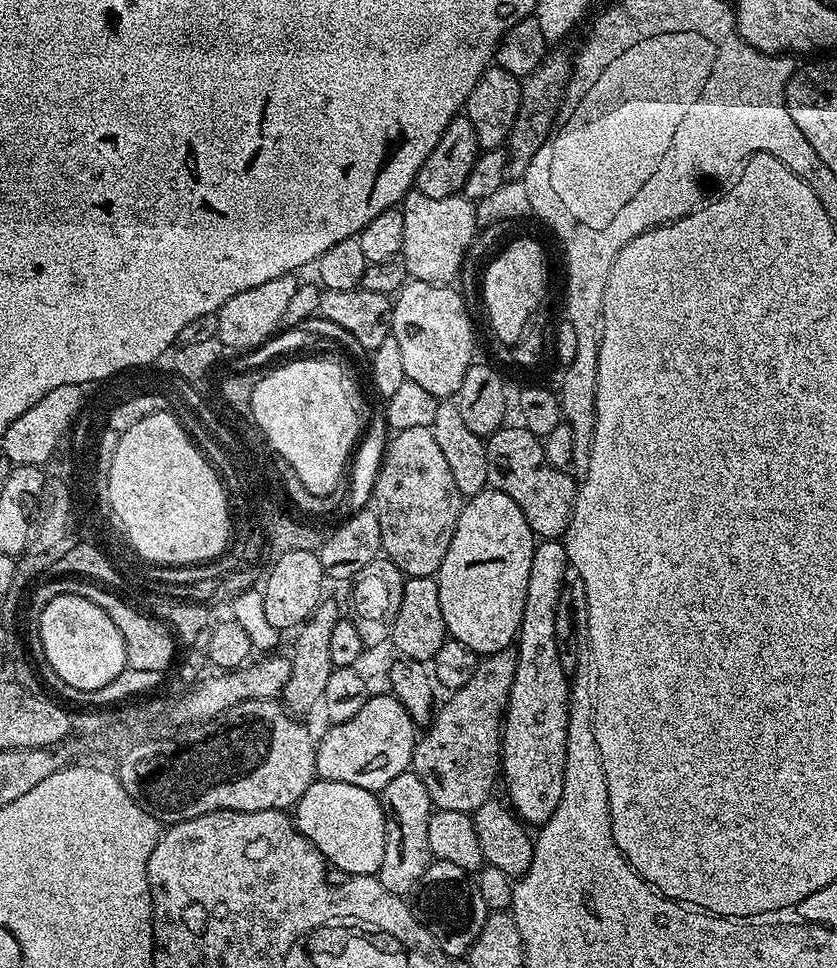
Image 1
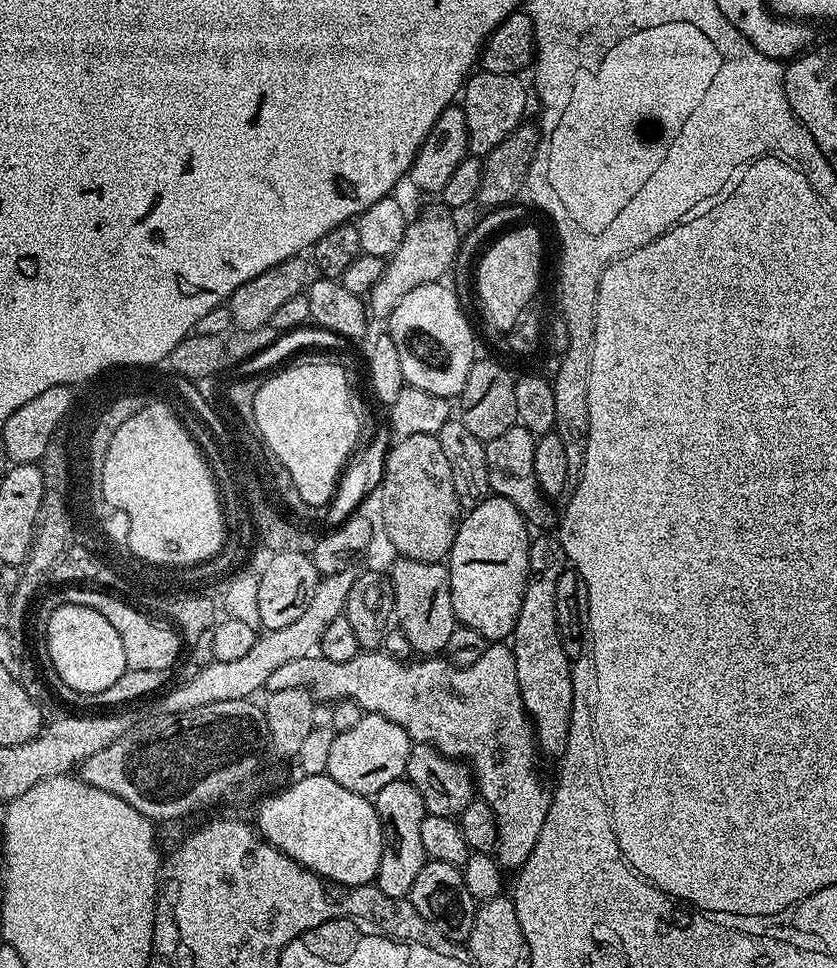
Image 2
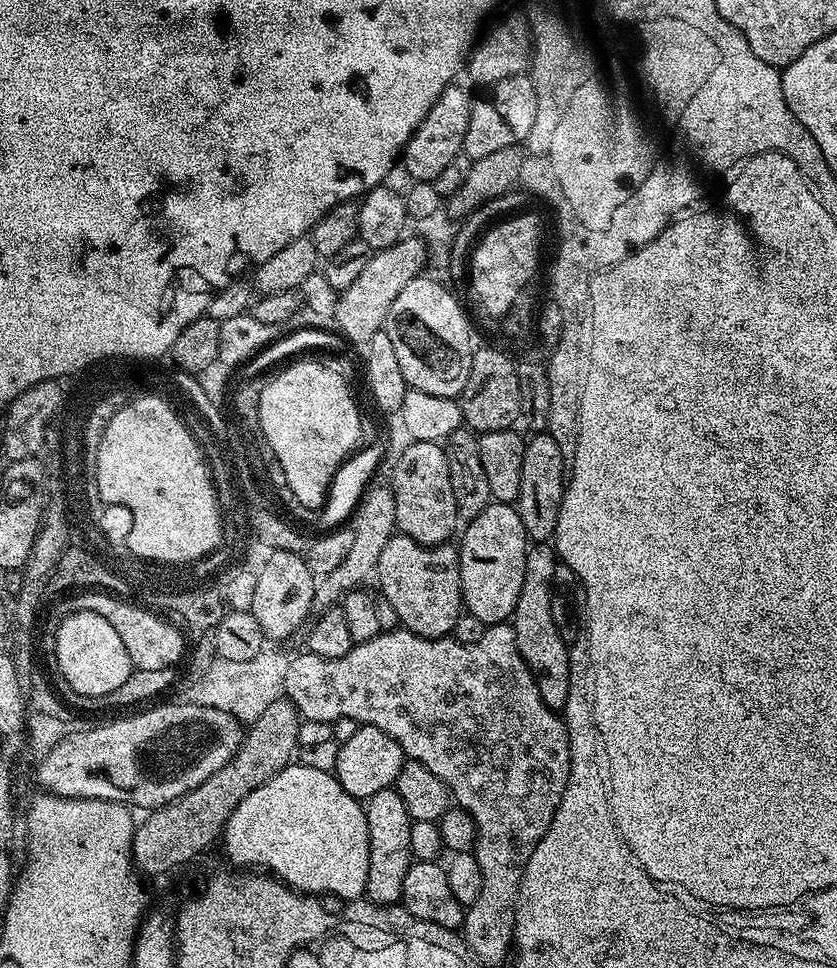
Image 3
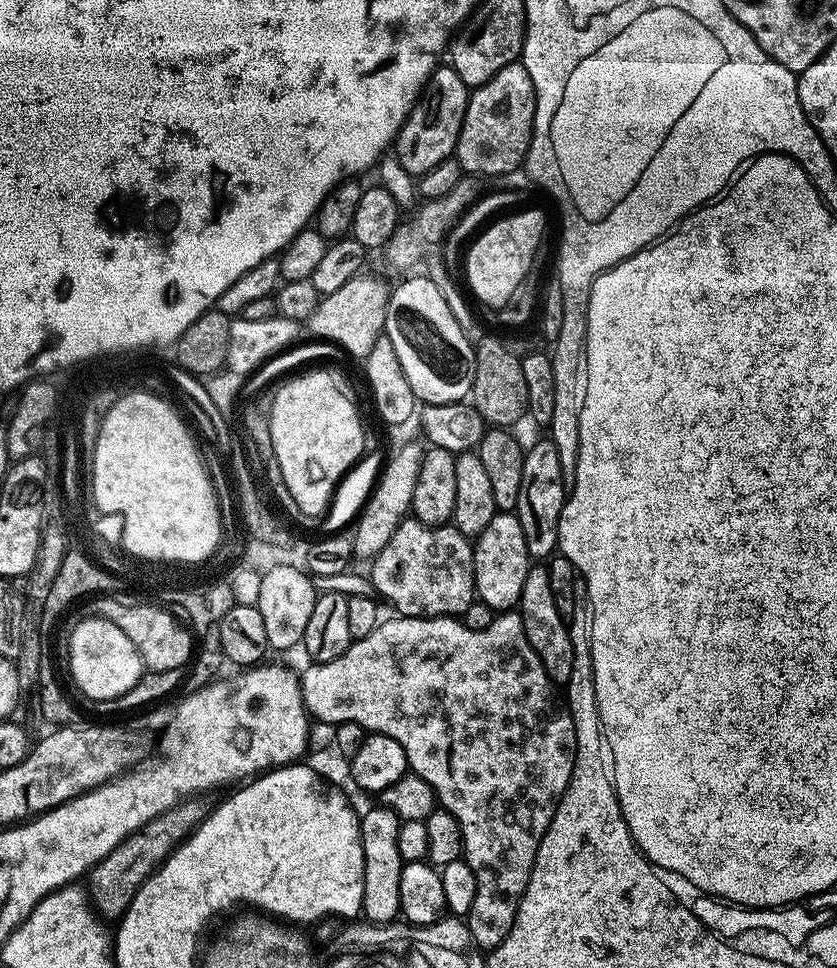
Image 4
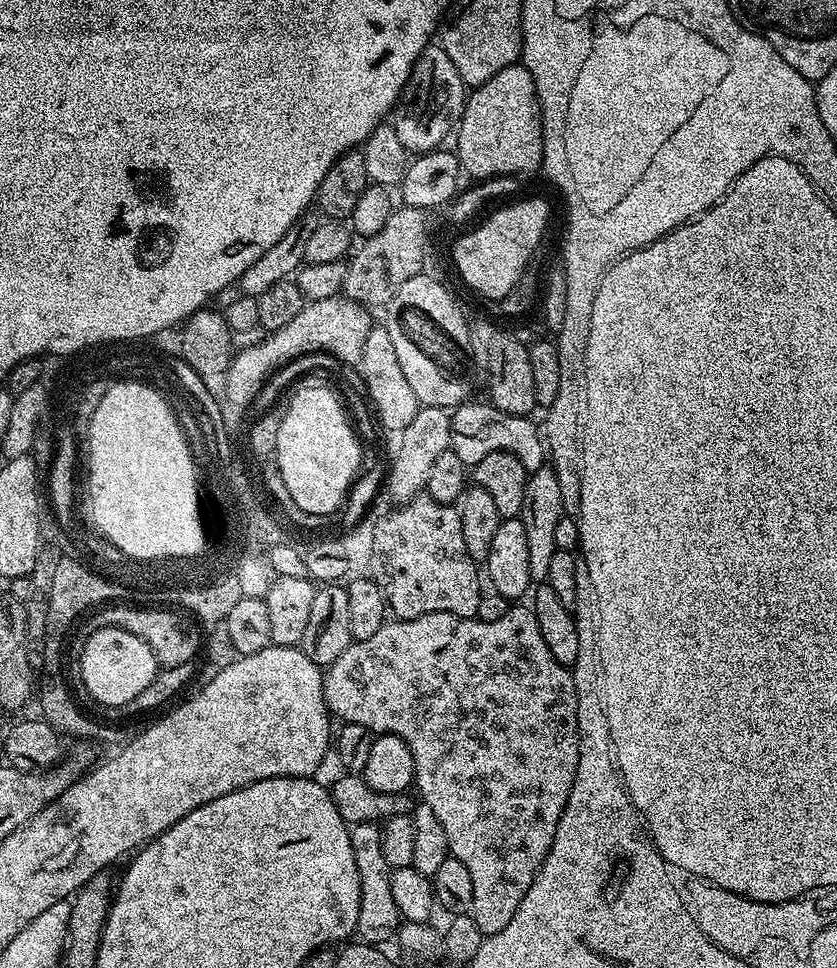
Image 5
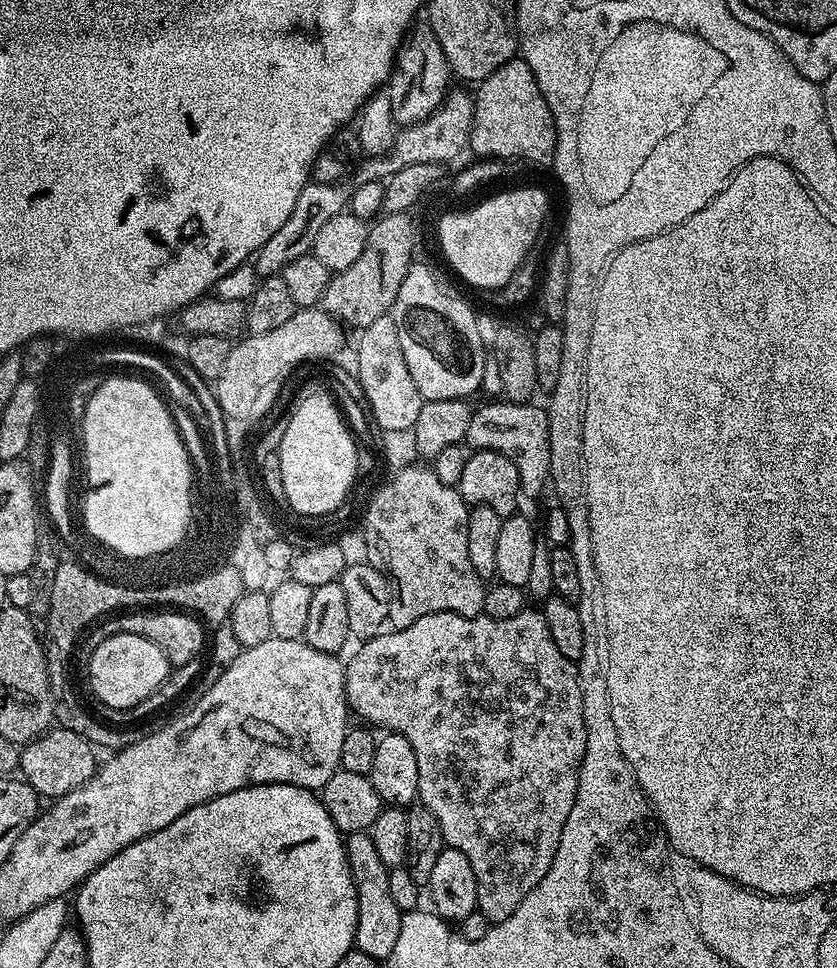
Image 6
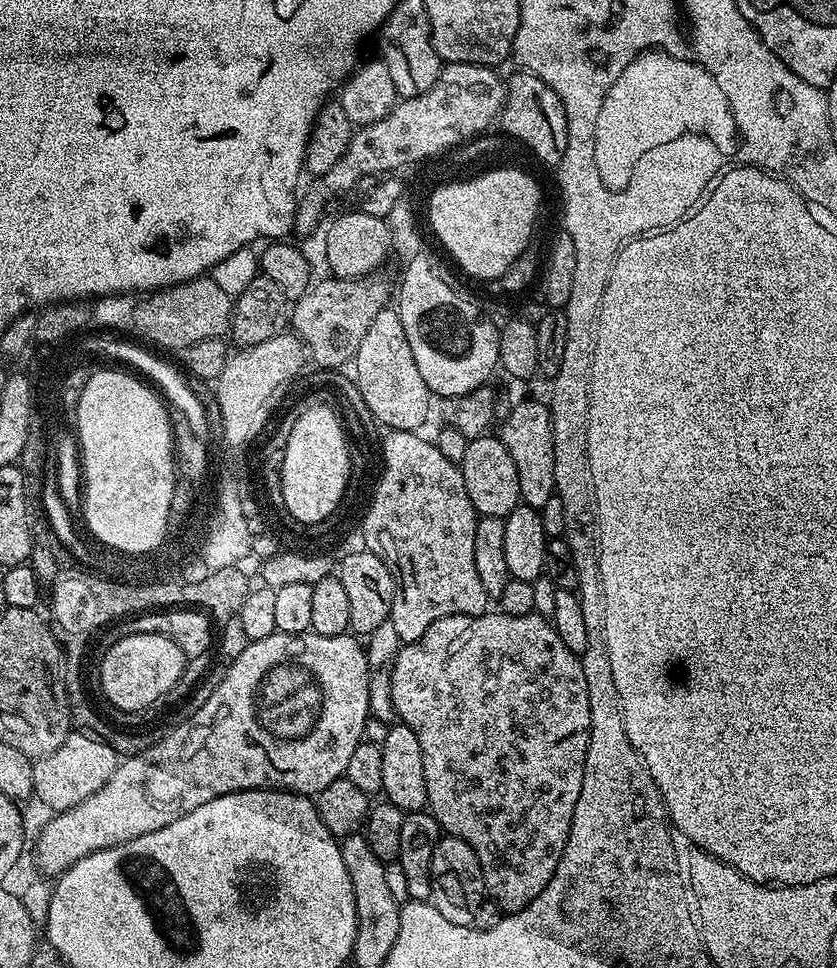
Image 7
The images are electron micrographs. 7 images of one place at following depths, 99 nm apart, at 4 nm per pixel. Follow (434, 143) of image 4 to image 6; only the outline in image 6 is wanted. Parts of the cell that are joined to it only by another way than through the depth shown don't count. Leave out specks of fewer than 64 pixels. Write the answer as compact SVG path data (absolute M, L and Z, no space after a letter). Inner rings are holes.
M417 23L401 45L386 85L386 95L393 107L393 118L397 125L421 124L436 113L450 91L448 80L450 81L450 69L446 54L442 54L442 46L434 30L427 23Z

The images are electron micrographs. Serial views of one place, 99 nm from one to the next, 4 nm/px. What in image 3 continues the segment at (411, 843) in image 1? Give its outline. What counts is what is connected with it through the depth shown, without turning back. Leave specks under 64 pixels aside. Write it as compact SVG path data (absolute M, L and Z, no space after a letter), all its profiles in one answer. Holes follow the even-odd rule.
M395 787L383 788L378 790L378 794L367 797L364 813L370 838L370 870L364 887L367 899L374 904L399 905L402 882L406 882L406 874L414 863L410 850L412 815L406 810L406 802L402 802Z

